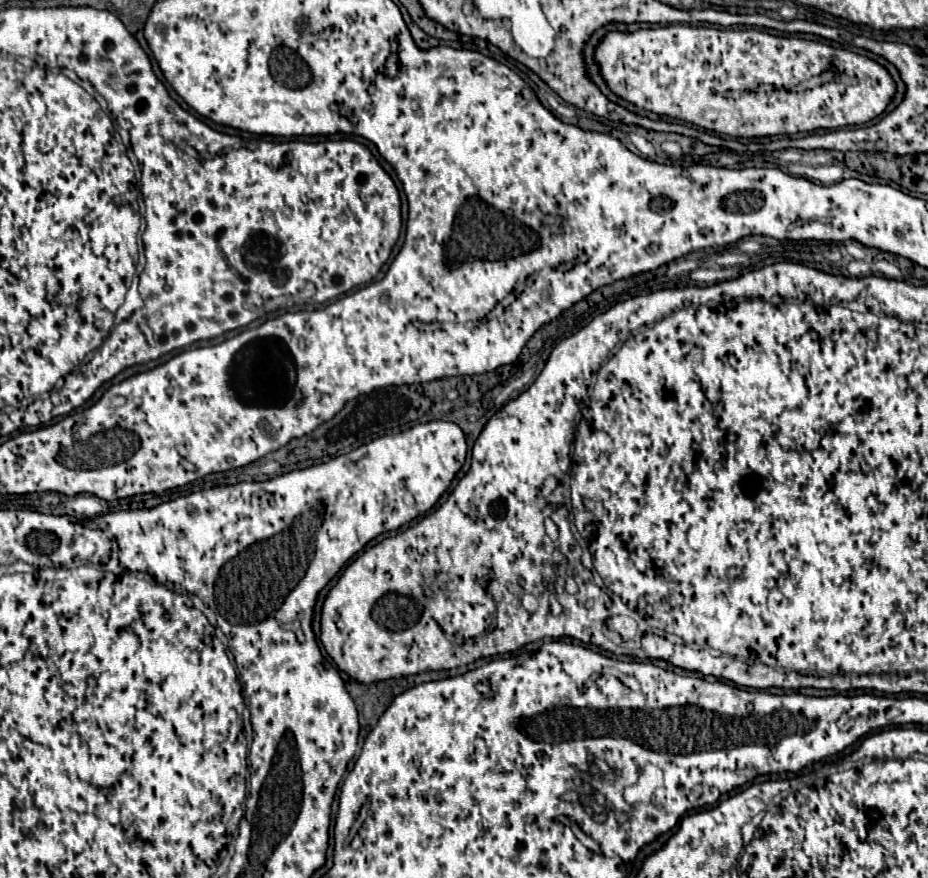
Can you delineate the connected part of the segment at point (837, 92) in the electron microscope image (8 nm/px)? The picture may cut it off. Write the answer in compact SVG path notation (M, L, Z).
M658 26L636 32L608 32L594 60L608 88L642 110L678 118L704 130L734 138L784 136L812 130L834 130L866 124L880 116L896 96L896 82L890 72L868 56L832 48L824 42L794 36L772 36L760 30L718 30L706 26Z

